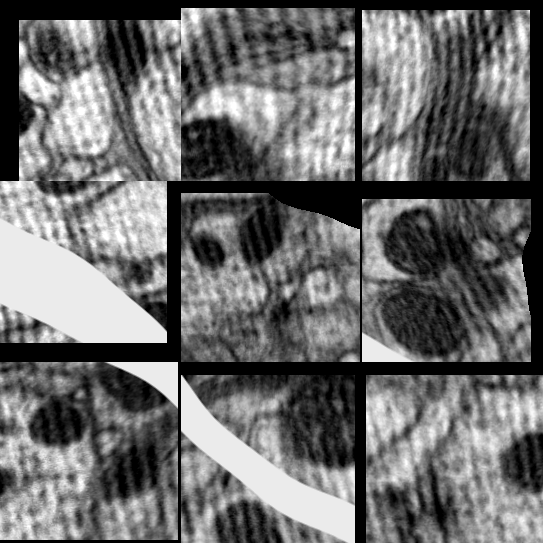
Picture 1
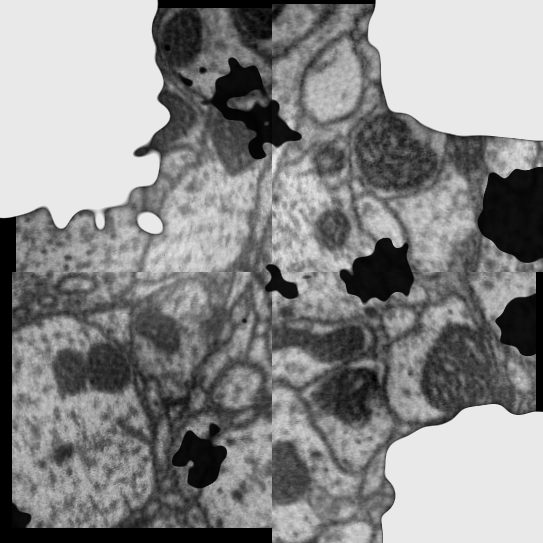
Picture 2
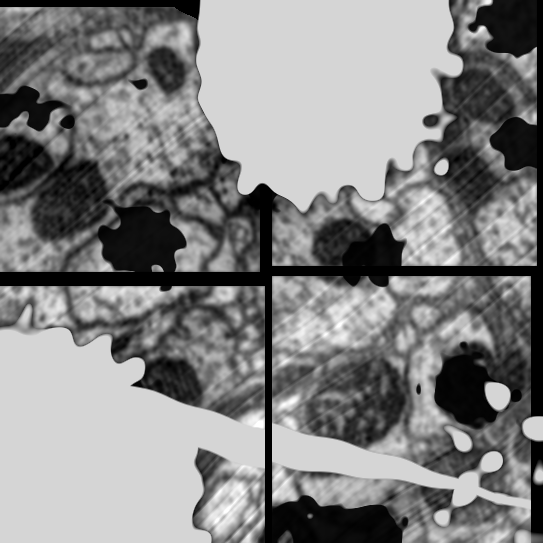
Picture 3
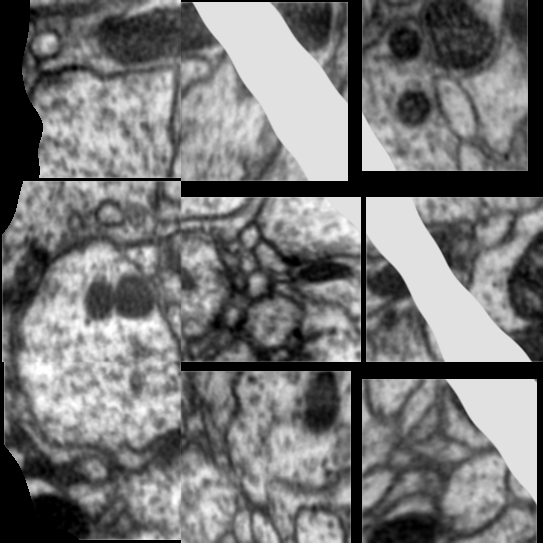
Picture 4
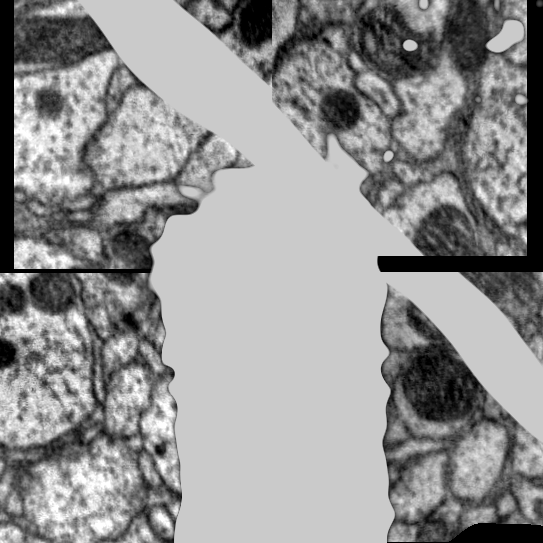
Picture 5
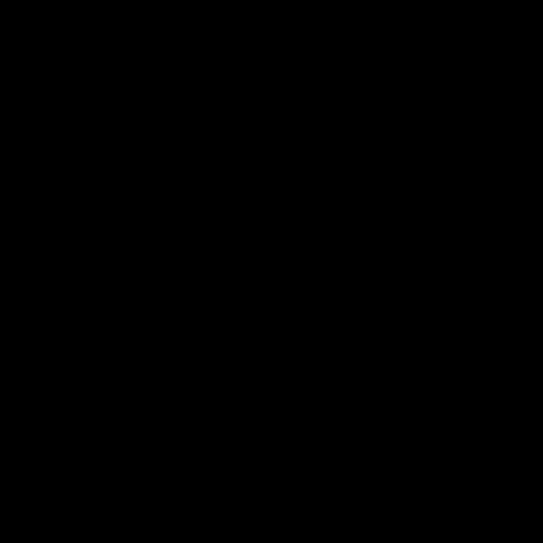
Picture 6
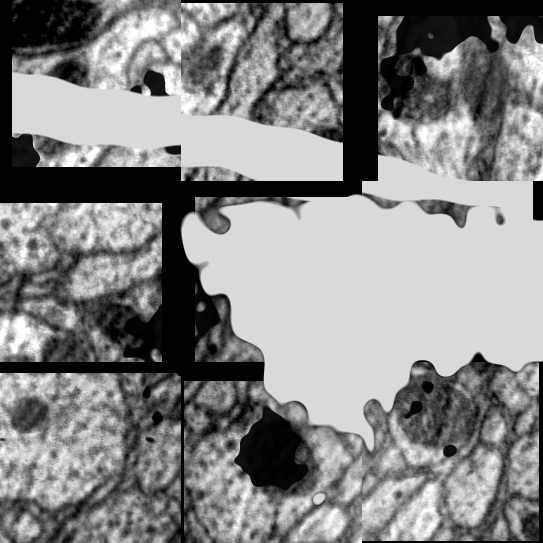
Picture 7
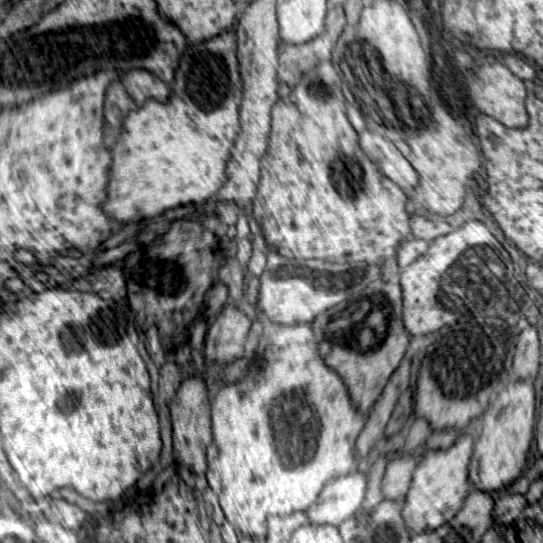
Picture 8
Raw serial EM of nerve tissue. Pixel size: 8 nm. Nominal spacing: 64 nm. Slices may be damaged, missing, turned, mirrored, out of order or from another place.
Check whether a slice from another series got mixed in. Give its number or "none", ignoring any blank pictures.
none

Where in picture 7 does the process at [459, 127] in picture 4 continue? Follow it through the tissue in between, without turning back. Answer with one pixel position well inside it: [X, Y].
[393, 132]

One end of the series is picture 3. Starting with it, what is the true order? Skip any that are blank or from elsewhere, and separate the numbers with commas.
3, 1, 7, 5, 8, 2, 4

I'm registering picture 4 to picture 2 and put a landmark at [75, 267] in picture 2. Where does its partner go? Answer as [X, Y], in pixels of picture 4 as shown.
[119, 166]

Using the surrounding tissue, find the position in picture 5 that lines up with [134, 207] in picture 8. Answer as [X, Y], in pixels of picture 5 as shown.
[119, 172]

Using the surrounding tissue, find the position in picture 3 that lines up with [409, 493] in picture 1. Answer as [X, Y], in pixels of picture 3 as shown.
[230, 310]

